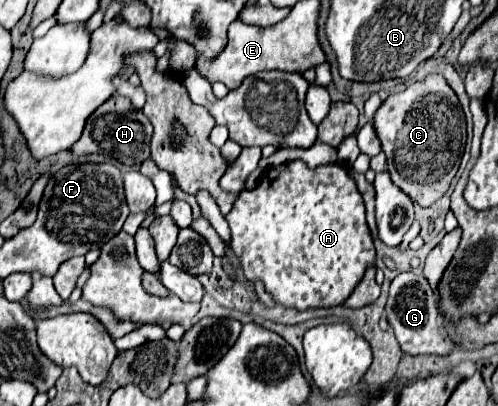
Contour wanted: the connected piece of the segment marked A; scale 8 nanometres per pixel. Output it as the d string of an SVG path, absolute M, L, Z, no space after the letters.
M296 159L266 167L254 189L240 191L226 221L232 233L230 247L236 253L246 279L250 283L260 281L272 299L284 307L306 311L342 305L362 281L366 269L374 267L376 261L376 247L366 223L362 193L350 171L340 163L310 169L304 161Z

